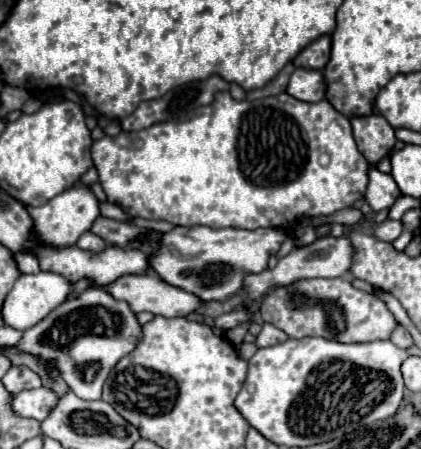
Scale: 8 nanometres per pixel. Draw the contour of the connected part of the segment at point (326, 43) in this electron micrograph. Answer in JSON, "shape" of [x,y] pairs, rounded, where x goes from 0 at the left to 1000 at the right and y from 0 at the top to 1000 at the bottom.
{"shape":[[[760,80],[755,89],[746,89],[741,98],[732,98],[703,129],[698,129],[698,147],[708,151],[741,151],[741,156],[765,156],[779,134],[784,134],[784,102],[789,102],[789,85]]]}

